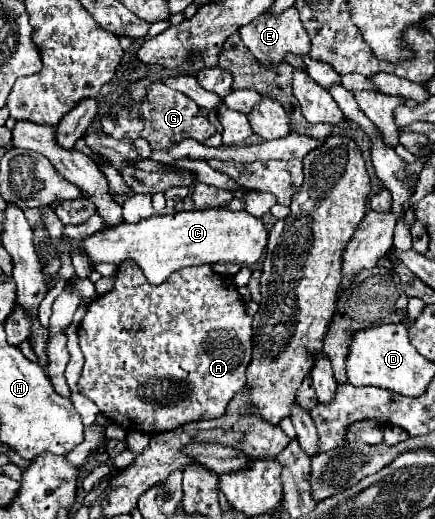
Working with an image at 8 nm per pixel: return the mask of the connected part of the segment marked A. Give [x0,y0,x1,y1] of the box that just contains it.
[78,264,252,434]

